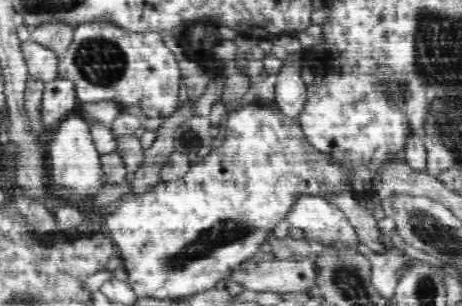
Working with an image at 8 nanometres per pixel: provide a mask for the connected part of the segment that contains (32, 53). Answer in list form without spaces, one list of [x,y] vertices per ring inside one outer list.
[[[31,40],[22,43],[21,51],[24,54],[30,77],[44,84],[57,78],[60,60],[58,54]]]

